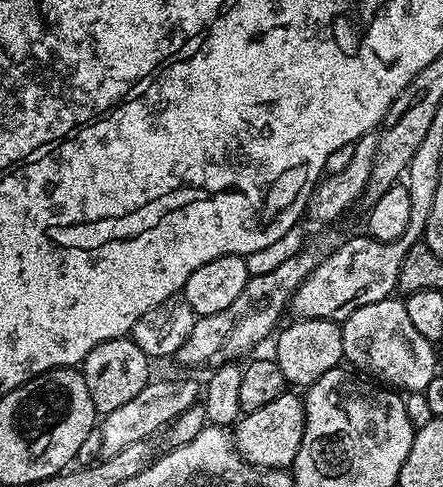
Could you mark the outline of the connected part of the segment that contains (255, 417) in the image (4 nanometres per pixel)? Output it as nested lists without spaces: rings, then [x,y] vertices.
[[[286,390],[278,398],[274,398],[274,402],[269,402],[267,406],[262,406],[253,412],[245,412],[236,421],[234,431],[231,433],[232,442],[246,462],[257,464],[259,468],[291,469],[294,458],[298,454],[298,446],[302,444],[302,430],[304,429],[304,401],[292,392],[295,391]]]

